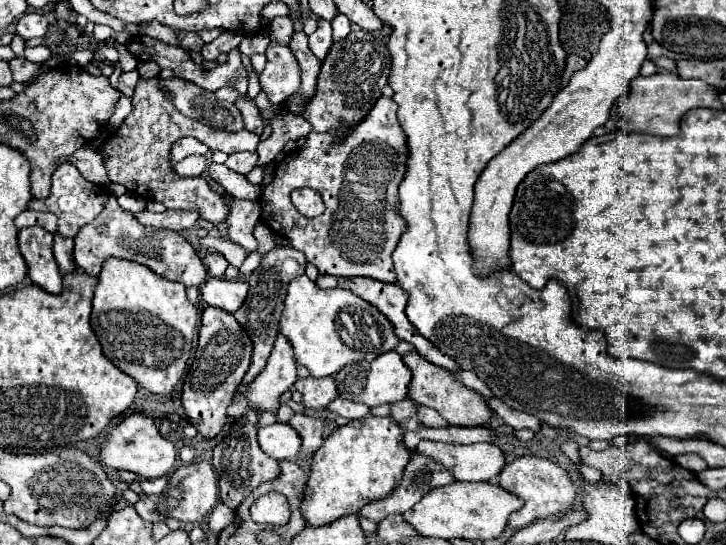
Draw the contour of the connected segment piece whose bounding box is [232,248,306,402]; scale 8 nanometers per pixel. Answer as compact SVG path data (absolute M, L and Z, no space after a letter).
M274 248L264 256L264 262L260 264L260 270L254 270L250 274L248 298L244 300L244 306L240 306L240 310L236 310L234 318L238 320L238 324L252 338L252 344L254 344L254 348L252 348L252 364L250 364L250 370L246 372L242 384L238 386L232 402L236 400L238 392L244 392L248 388L248 384L264 370L266 360L270 358L276 334L278 334L278 322L280 322L280 314L284 310L284 300L282 298L286 298L286 286L296 276L304 274L304 270L306 270L306 256L302 252L298 252L294 248Z

